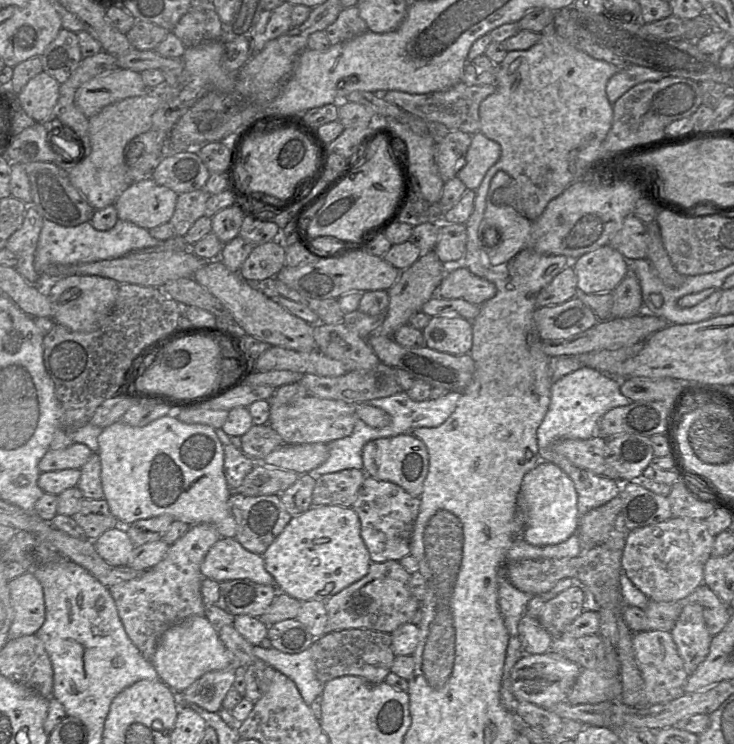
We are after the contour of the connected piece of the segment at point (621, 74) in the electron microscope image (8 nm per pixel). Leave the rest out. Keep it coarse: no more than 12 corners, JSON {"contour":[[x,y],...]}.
{"contour":[[624,65],[607,82],[613,105],[633,86],[667,77],[664,72]]}

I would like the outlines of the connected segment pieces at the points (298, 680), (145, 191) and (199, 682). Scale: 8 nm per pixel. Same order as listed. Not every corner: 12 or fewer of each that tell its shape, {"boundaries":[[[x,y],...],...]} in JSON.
{"boundaries":[[[253,646],[257,659],[291,679],[308,706],[321,695],[310,647],[296,654]],[[151,176],[116,200],[118,219],[152,229],[168,223],[178,194]],[[237,666],[205,673],[182,692],[183,703],[217,713]]]}

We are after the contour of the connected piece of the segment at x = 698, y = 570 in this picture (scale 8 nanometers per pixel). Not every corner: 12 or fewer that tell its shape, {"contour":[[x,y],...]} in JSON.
{"contour":[[672,517],[630,530],[622,572],[657,602],[703,583],[714,537]]}

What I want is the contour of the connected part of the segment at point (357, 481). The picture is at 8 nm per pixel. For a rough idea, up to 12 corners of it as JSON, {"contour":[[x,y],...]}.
{"contour":[[346,469],[316,479],[312,505],[352,507],[366,477]]}

